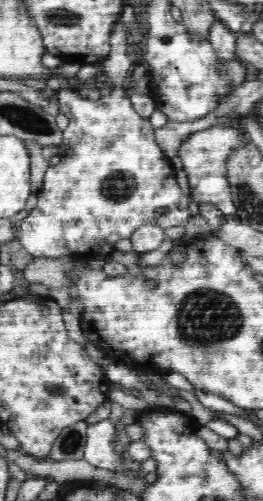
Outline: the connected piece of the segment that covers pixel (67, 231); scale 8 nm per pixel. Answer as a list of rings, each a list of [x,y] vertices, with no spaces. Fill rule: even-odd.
[[[121,21],[113,24],[109,45],[110,52],[102,62],[108,83],[113,86],[109,95],[91,101],[69,91],[63,85],[55,91],[58,95],[54,100],[58,102],[59,112],[68,117],[69,126],[62,132],[62,143],[58,146],[61,161],[47,169],[37,206],[18,218],[18,237],[30,259],[76,257],[88,263],[107,261],[116,249],[115,243],[121,239],[129,239],[133,231],[137,231],[137,227],[145,223],[154,223],[161,229],[179,225],[185,227],[192,215],[189,211],[189,197],[183,193],[175,178],[176,170],[156,143],[156,130],[150,125],[150,120],[141,118],[137,113],[121,86],[127,77],[127,71],[133,67],[127,54],[127,34]],[[159,209],[163,209],[164,214],[154,216]]]

